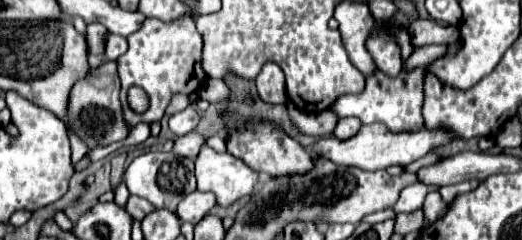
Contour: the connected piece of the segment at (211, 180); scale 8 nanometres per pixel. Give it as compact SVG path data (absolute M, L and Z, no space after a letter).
M203 147L195 159L195 177L199 191L213 191L221 207L251 195L259 183L259 173L229 153L217 153Z

